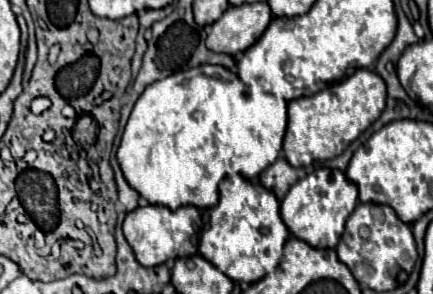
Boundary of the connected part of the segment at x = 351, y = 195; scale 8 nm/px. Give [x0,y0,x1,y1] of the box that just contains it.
[281,167,357,249]

